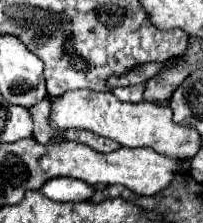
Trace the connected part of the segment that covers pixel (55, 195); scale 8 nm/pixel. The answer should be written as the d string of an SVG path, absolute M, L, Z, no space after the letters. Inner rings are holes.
M63 177L59 181L47 181L47 185L43 185L41 193L45 197L49 197L51 201L71 203L71 201L87 201L87 199L91 199L93 189L89 185L83 185L83 181L71 181L67 177Z

